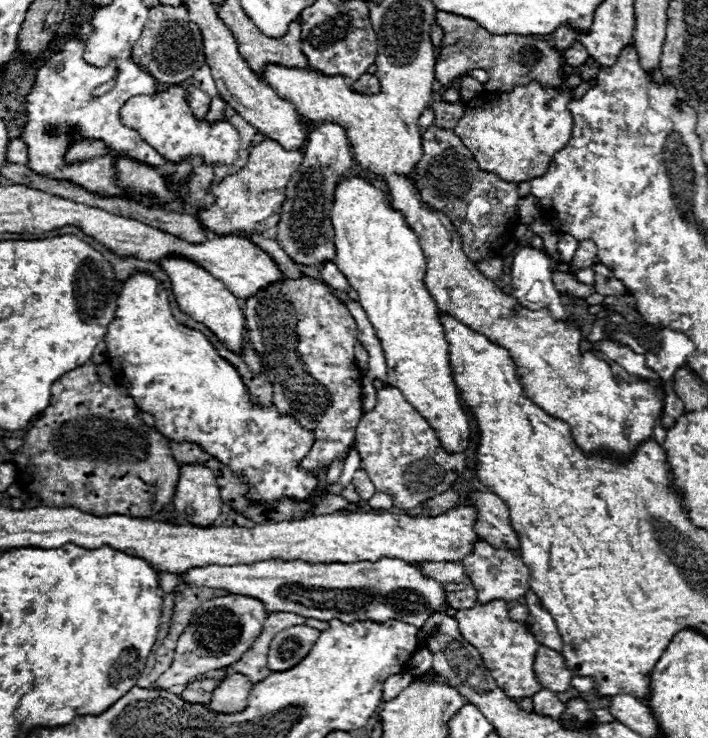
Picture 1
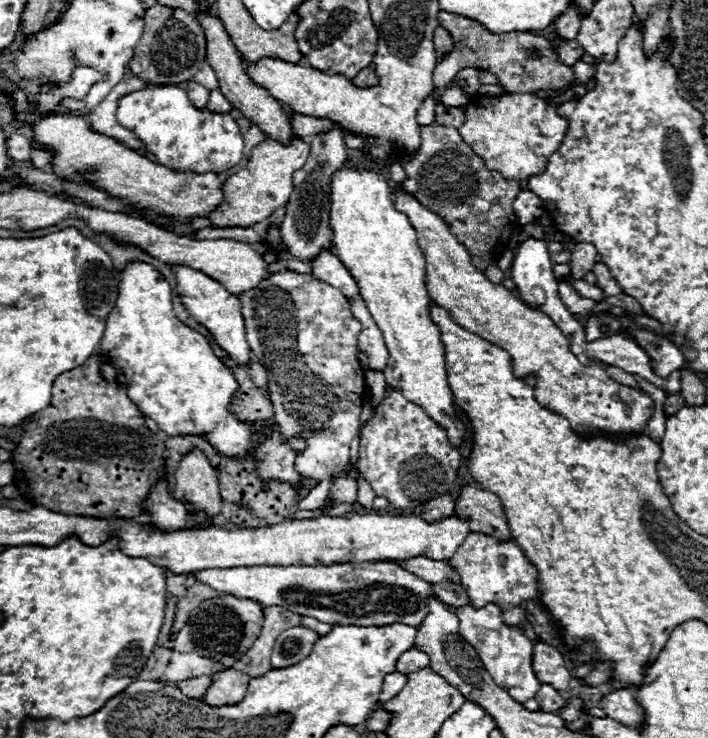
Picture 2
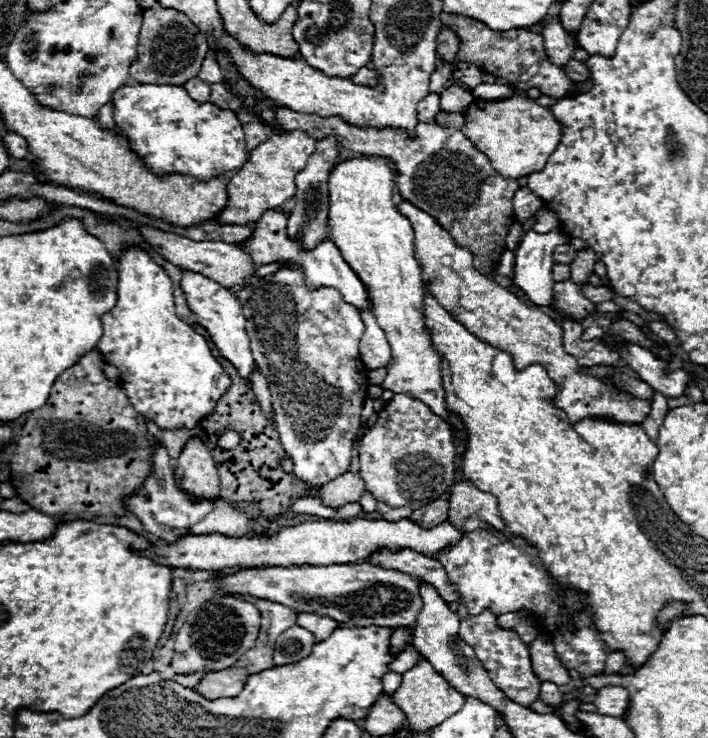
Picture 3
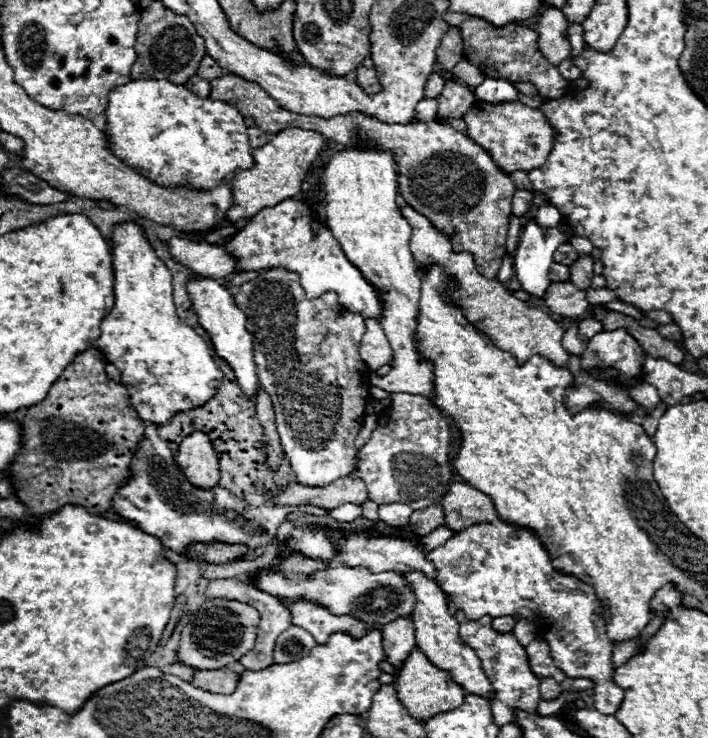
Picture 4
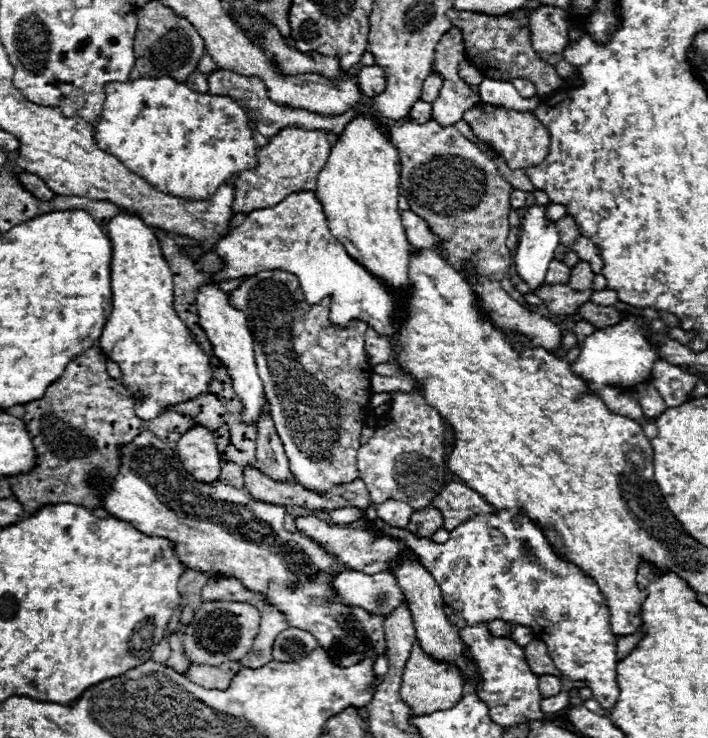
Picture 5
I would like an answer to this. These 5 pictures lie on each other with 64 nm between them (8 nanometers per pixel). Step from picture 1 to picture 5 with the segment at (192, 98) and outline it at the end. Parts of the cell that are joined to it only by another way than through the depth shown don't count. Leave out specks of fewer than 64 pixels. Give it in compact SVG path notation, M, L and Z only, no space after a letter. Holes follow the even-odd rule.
M192 72L188 78L186 78L186 82L184 82L186 86L190 86L190 90L194 90L194 92L200 92L200 94L206 94L208 92L208 82L206 82L206 76L204 74L200 74L200 72Z

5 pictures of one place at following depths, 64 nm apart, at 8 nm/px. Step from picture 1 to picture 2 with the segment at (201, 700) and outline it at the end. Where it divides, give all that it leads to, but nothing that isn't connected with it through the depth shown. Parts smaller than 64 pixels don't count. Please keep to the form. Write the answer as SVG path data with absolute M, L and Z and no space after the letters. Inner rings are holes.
M200 676L200 678L192 678L192 680L184 680L184 682L178 682L176 686L182 690L182 694L190 696L190 698L198 698L198 700L204 700L204 694L210 686L210 678L208 676Z

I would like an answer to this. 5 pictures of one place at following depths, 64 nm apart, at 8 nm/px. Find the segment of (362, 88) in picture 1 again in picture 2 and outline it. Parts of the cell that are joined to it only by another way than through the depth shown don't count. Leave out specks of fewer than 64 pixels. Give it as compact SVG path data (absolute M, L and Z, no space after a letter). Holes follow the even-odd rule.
M364 68L354 80L352 80L354 86L358 88L372 88L372 86L378 86L378 76L374 72L370 72L368 68Z

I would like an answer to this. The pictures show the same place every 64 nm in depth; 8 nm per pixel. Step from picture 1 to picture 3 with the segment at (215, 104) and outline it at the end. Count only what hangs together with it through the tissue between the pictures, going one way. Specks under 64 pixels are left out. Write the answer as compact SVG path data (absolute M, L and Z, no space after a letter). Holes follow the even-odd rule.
M218 82L218 84L212 84L210 88L212 88L212 92L210 92L210 102L212 102L212 104L216 104L218 108L222 108L222 110L230 108L230 110L234 110L234 112L242 108L242 102L240 102L240 98L232 96L226 84Z

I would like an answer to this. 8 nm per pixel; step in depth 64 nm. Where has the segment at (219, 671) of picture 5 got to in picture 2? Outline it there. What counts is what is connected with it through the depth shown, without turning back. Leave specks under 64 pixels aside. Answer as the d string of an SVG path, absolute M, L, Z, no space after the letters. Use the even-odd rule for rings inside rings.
M234 668L218 672L218 678L212 682L212 686L206 692L204 702L208 706L228 706L238 704L246 696L246 688L250 684L250 676L242 674Z

